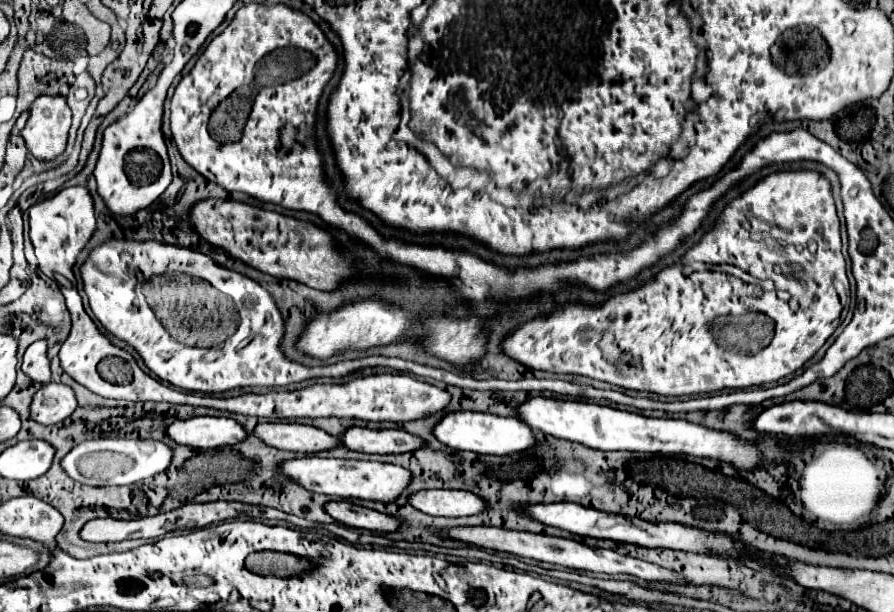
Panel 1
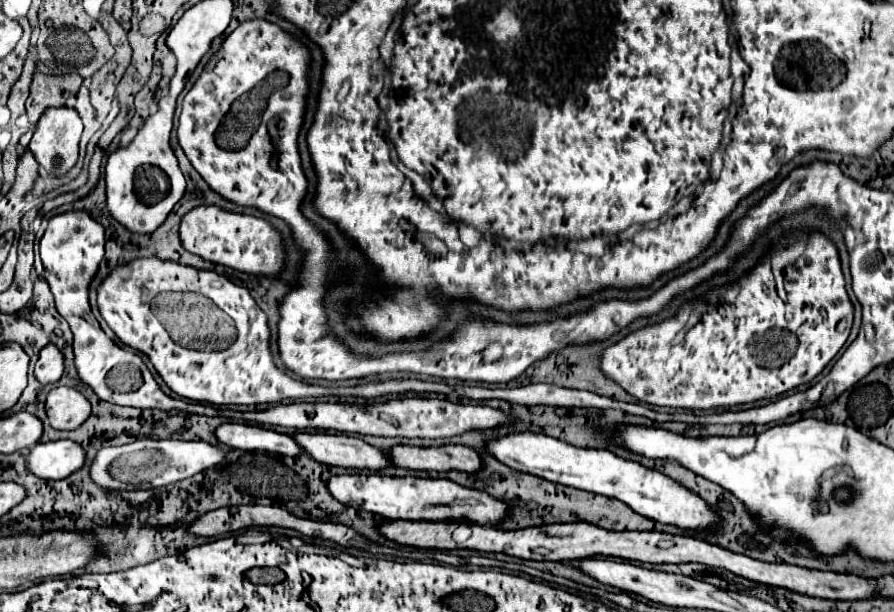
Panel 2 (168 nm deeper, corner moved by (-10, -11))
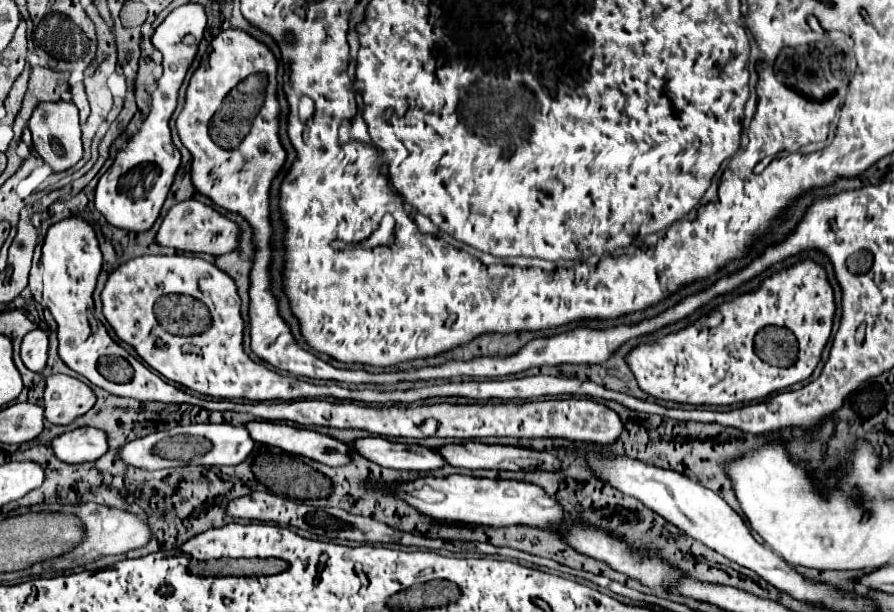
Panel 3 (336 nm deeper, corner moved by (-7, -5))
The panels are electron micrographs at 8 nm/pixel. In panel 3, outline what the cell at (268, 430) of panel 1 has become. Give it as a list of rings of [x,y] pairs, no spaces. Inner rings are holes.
[[[365,437],[353,443],[353,451],[381,467],[431,471],[443,467],[443,459],[429,447],[411,443],[393,443],[383,437]]]

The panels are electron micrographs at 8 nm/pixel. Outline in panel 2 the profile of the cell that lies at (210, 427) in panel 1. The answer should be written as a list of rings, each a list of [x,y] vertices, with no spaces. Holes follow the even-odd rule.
[[[226,423],[216,429],[216,437],[220,443],[228,443],[232,449],[244,451],[268,451],[288,457],[304,455],[304,449],[286,433],[278,433],[260,425],[246,423]]]

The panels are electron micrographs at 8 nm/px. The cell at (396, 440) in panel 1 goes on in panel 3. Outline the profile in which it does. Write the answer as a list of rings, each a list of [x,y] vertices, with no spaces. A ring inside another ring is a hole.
[[[479,441],[449,443],[445,447],[439,447],[437,453],[445,457],[447,465],[465,469],[561,469],[561,463],[547,451],[535,453],[521,447],[485,445]]]

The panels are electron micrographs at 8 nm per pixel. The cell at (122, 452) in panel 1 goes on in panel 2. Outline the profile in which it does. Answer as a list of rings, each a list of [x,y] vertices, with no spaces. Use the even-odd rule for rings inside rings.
[[[142,439],[120,447],[102,447],[92,461],[90,475],[96,485],[104,489],[128,491],[132,487],[138,489],[156,489],[166,487],[170,483],[192,477],[204,469],[220,465],[232,447],[224,443],[210,445],[206,441],[178,441],[178,439]]]

